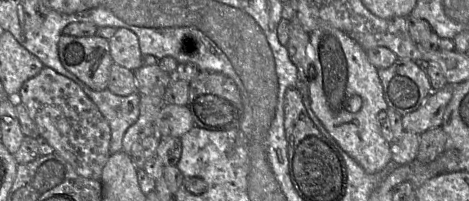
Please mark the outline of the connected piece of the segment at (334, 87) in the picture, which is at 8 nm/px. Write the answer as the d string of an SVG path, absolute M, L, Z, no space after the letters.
M320 26L309 33L312 67L309 68L311 109L338 145L369 174L383 170L391 161L391 143L381 133L381 112L388 109L378 69L368 60L366 51L351 37L332 26Z

